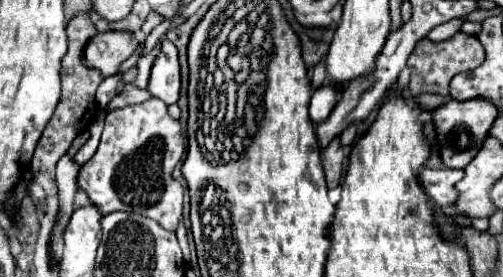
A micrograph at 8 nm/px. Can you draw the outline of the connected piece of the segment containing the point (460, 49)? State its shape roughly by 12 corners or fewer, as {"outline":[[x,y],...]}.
{"outline":[[474,35],[418,41],[408,57],[410,93],[448,95],[456,73],[476,69]]}

